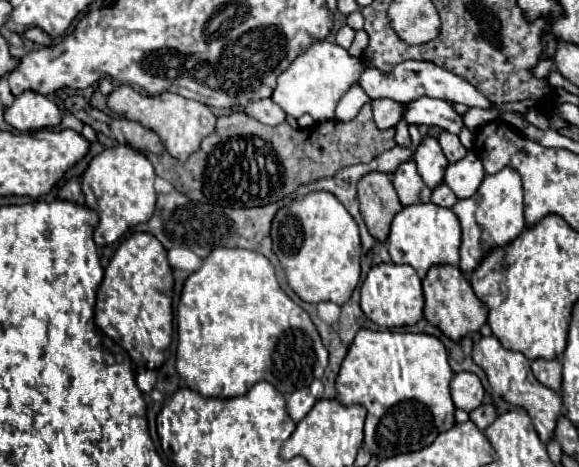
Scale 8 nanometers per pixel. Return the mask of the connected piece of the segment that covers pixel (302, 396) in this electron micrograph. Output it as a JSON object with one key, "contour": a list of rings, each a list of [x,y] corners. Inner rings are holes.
{"contour":[[[301,388],[301,390],[293,392],[293,394],[289,394],[287,396],[287,412],[289,412],[289,416],[295,422],[299,422],[313,408],[315,400],[317,398],[309,392],[309,388]]]}

